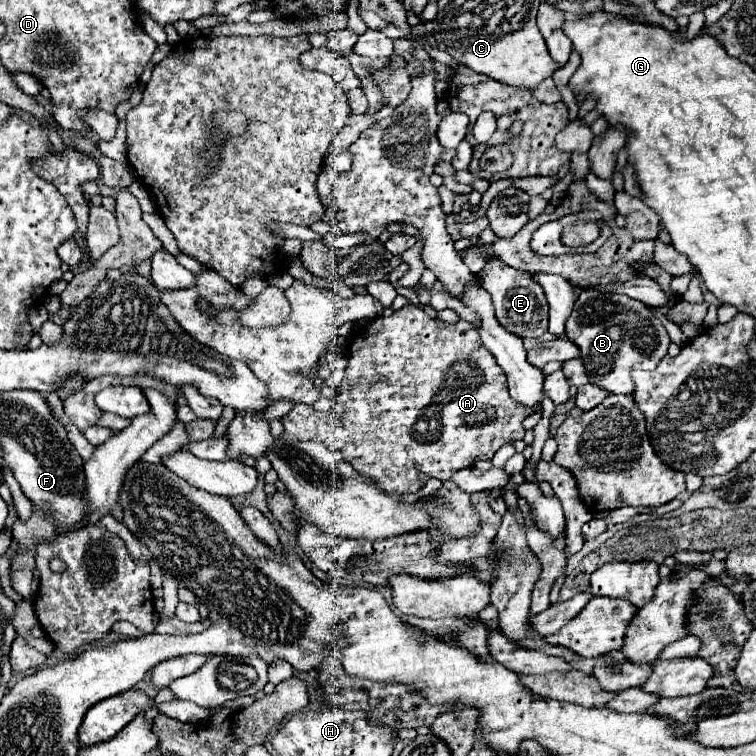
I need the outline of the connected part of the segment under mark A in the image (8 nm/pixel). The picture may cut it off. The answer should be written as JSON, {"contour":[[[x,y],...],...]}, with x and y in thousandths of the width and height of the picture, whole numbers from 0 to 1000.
{"contour":[[[538,402],[515,421],[493,421],[464,444],[462,481],[446,513],[443,537],[435,545],[422,545],[414,537],[390,534],[385,545],[372,553],[377,582],[419,582],[454,598],[454,606],[472,624],[491,632],[507,651],[525,656],[557,646],[554,624],[589,638],[602,622],[620,619],[628,608],[649,608],[665,587],[692,579],[692,556],[702,545],[681,534],[673,524],[668,492],[663,492],[652,468],[634,452],[623,426],[607,423],[589,434],[575,421],[565,418],[557,405]]]}

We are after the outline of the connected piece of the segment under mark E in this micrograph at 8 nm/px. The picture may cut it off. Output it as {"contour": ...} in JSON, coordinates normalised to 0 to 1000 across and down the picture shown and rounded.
{"contour":[[[652,339],[652,344],[644,344],[639,357],[631,362],[631,373],[649,389],[655,418],[668,437],[689,447],[713,447],[724,437],[724,397],[716,378],[702,365],[671,352]]]}

